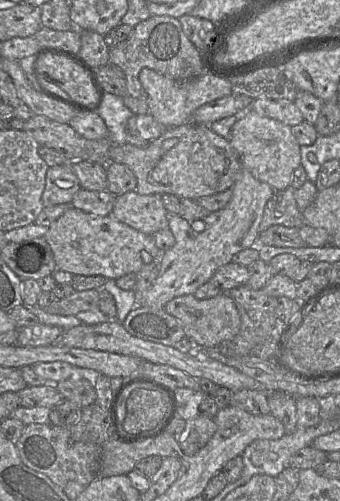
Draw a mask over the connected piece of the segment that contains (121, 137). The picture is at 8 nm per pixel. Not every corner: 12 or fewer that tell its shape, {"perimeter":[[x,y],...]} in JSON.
{"perimeter":[[105,93],[97,109],[113,145],[147,146],[150,141],[130,135],[133,113],[122,97]]}

